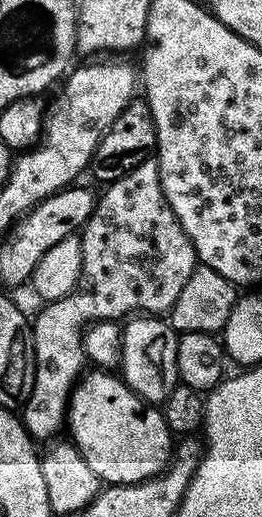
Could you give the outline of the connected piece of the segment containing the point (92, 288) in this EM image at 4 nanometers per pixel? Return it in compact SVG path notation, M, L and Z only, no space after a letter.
M154 157L146 158L144 162L137 164L137 168L133 168L133 172L121 176L104 190L107 191L98 195L95 211L81 231L79 243L83 263L75 291L61 300L46 303L42 307L44 310L30 323L30 344L35 357L35 371L33 388L21 408L21 417L23 427L39 444L43 444L46 438L58 439L59 429L64 429L71 392L75 389L75 383L83 377L88 365L87 354L83 350L85 327L93 322L113 322L138 314L166 315L173 308L173 304L177 304L177 296L181 296L185 280L193 276L197 265L193 244L189 236L185 236L185 228L181 228L177 216L173 216L169 200L165 200L159 164Z

